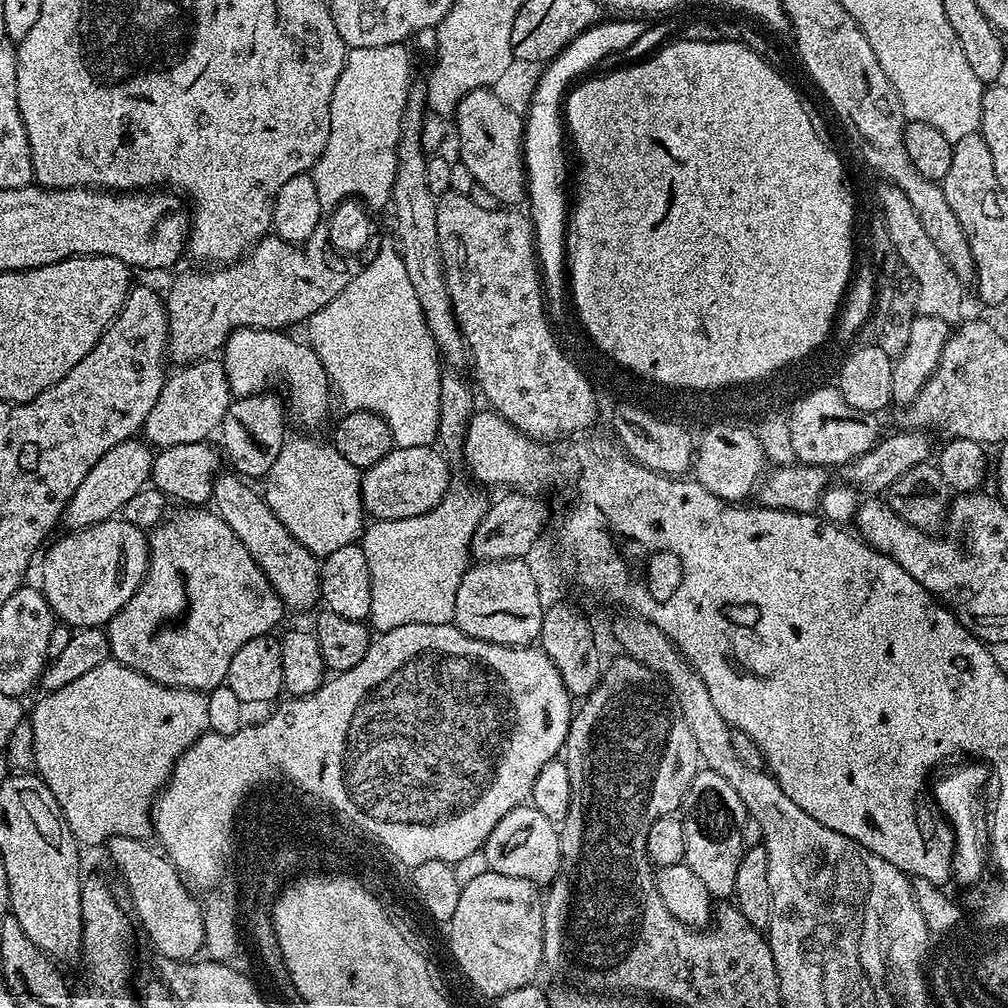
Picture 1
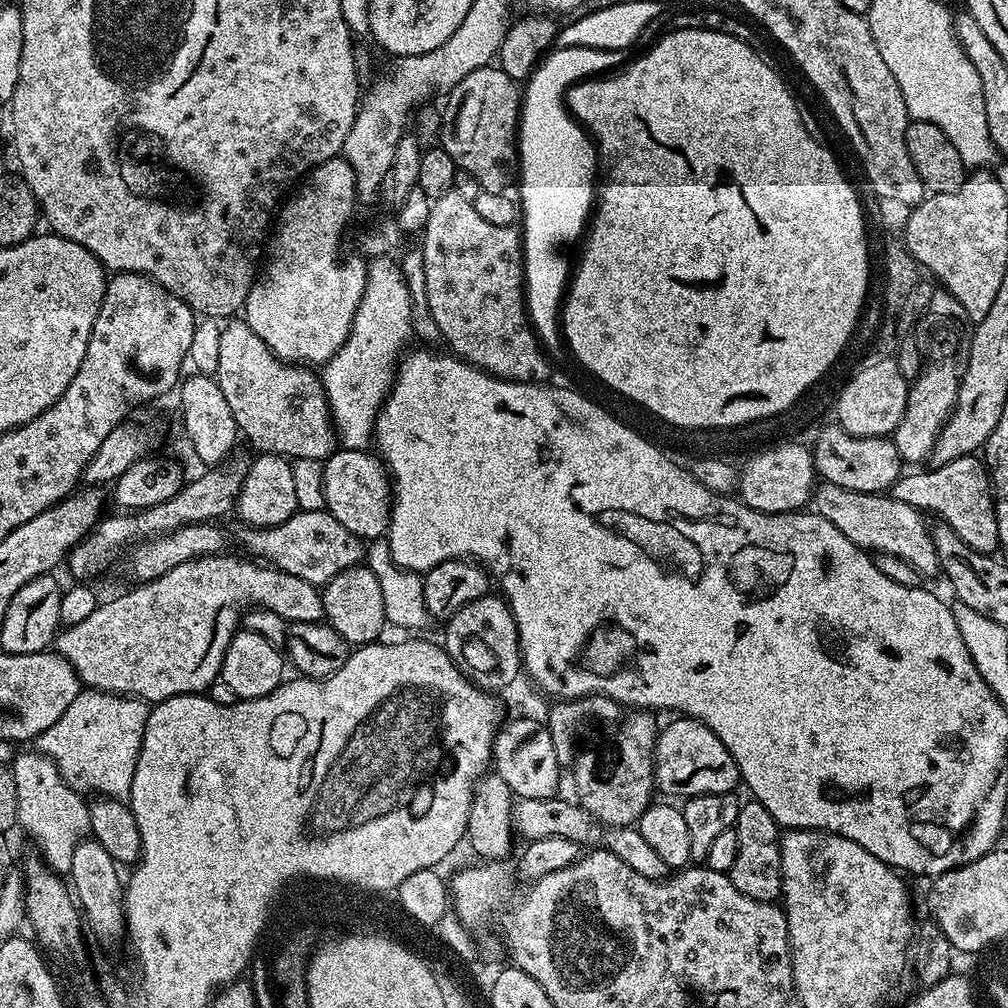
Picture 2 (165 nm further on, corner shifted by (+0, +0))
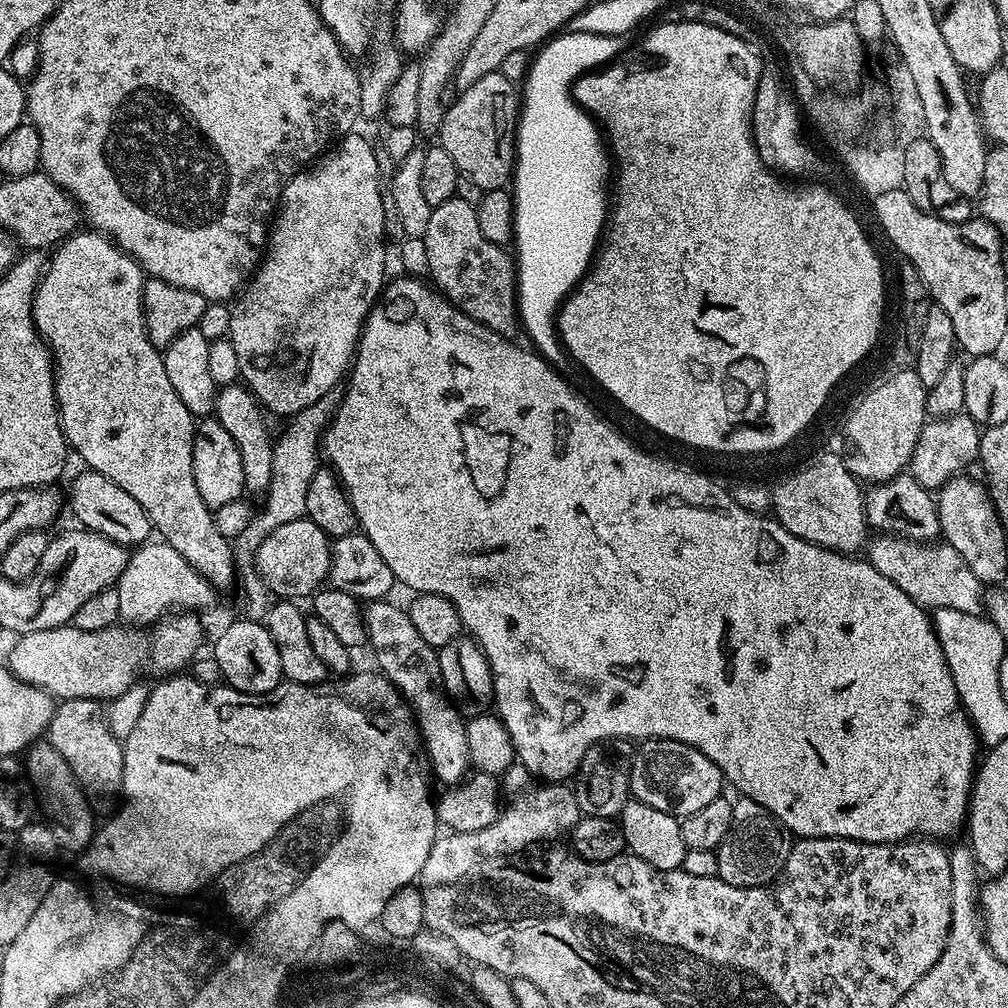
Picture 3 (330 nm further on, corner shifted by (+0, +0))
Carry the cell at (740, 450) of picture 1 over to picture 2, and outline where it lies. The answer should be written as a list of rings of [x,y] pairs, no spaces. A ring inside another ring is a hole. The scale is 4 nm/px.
[[[776,442],[765,447],[745,468],[740,472],[740,487],[738,489],[739,499],[746,506],[750,506],[759,512],[799,512],[812,499],[813,488],[818,483],[816,461],[813,453],[808,452],[798,442]]]

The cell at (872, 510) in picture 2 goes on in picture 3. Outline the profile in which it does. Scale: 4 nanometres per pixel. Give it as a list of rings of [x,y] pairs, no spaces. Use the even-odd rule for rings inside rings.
[[[891,534],[875,535],[866,546],[866,559],[920,607],[952,609],[979,615],[983,611],[984,586],[962,556],[946,542],[908,540]]]

